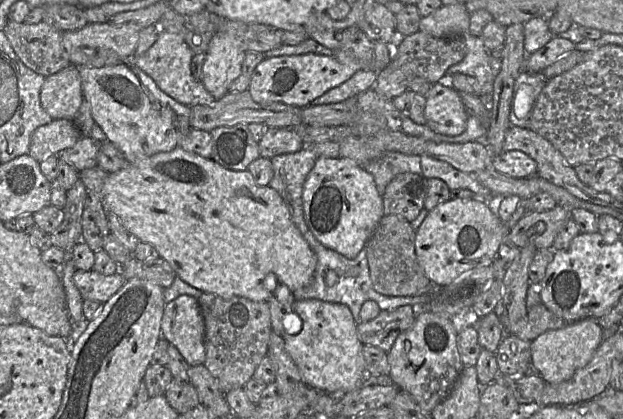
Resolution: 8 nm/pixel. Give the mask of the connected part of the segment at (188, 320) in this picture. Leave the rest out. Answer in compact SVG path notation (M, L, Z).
M180 295L165 304L161 335L178 349L189 366L204 364L205 324L197 299Z

